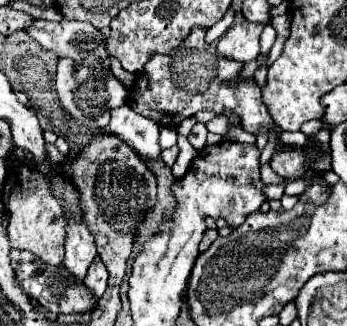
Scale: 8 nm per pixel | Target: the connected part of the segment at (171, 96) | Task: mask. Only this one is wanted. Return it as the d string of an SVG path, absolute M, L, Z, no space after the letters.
M193 27L189 37L181 43L181 49L175 49L169 55L159 55L159 53L151 55L143 71L137 73L137 79L141 75L149 75L149 87L145 93L131 91L127 105L135 113L155 121L159 127L177 127L183 119L193 117L199 111L213 111L219 115L223 109L231 109L241 117L245 131L257 133L261 125L267 125L271 129L273 119L267 113L267 107L263 103L261 89L257 87L257 83L253 79L247 79L249 87L235 87L241 75L243 63L225 59L223 55L219 55L219 51L209 49L209 45L203 45L205 33L207 33L205 27Z

